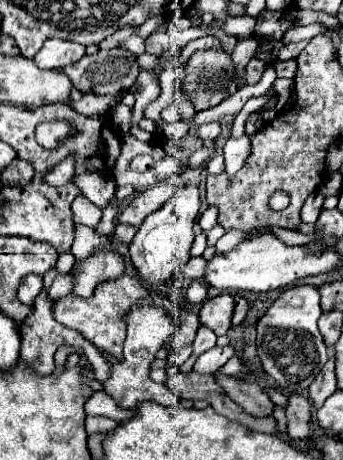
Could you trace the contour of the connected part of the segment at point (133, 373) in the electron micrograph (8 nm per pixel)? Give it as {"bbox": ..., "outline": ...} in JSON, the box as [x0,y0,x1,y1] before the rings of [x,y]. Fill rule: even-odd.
{"bbox":[104,307,178,409],"outline":[[[138,307],[132,309],[126,317],[128,323],[128,337],[124,341],[124,359],[116,361],[112,357],[106,357],[112,365],[112,377],[104,383],[104,391],[122,407],[122,409],[136,409],[142,401],[156,401],[160,405],[174,405],[178,399],[166,385],[154,383],[148,373],[150,373],[150,363],[154,361],[156,353],[167,344],[170,337],[176,331],[171,317],[166,317],[162,309],[158,307]]]}

